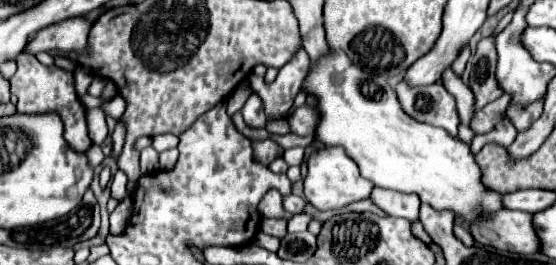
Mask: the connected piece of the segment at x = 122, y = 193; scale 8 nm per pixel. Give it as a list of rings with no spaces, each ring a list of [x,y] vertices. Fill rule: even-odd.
[[[116,171],[116,175],[112,177],[112,185],[110,185],[110,189],[112,189],[112,197],[116,197],[118,201],[122,201],[128,193],[126,193],[126,175],[122,173],[122,171]]]

